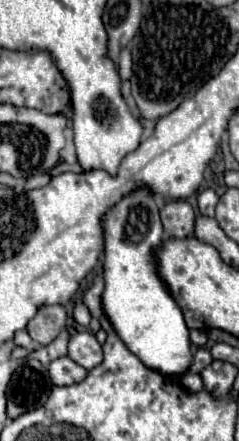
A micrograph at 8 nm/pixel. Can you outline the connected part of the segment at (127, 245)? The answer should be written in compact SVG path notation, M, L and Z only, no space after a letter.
M141 188L125 196L103 218L105 226L105 292L103 308L123 344L147 366L163 376L183 374L191 364L189 330L181 308L159 276L155 248L163 242L163 226L155 196Z

